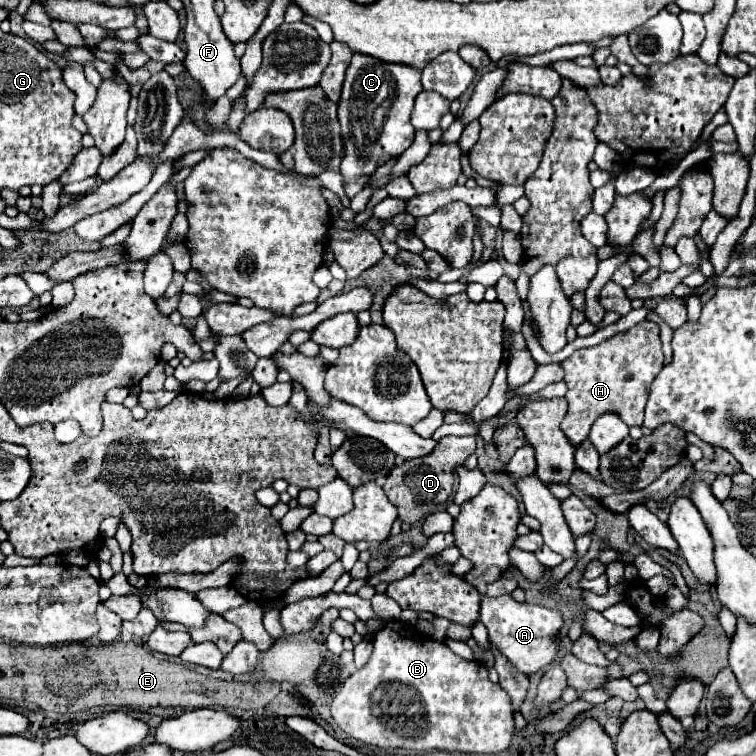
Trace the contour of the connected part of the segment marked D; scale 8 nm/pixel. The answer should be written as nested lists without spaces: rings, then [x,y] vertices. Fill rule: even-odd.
[[[444,436],[442,440],[438,440],[436,448],[428,456],[406,460],[404,464],[394,466],[392,474],[386,476],[384,492],[388,500],[398,508],[398,518],[414,526],[424,522],[432,512],[436,512],[442,504],[446,504],[454,490],[454,476],[458,464],[462,464],[470,454],[474,454],[474,450],[476,450],[474,436],[464,436],[464,438]]]

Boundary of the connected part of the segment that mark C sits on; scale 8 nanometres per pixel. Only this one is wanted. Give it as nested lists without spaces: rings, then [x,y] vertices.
[[[354,54],[346,72],[342,98],[338,102],[338,120],[342,126],[342,138],[346,156],[342,158],[340,172],[346,180],[346,196],[352,198],[370,182],[370,174],[392,156],[400,156],[414,140],[414,126],[410,124],[410,112],[416,94],[422,90],[420,70],[408,64],[388,64],[366,54]]]

